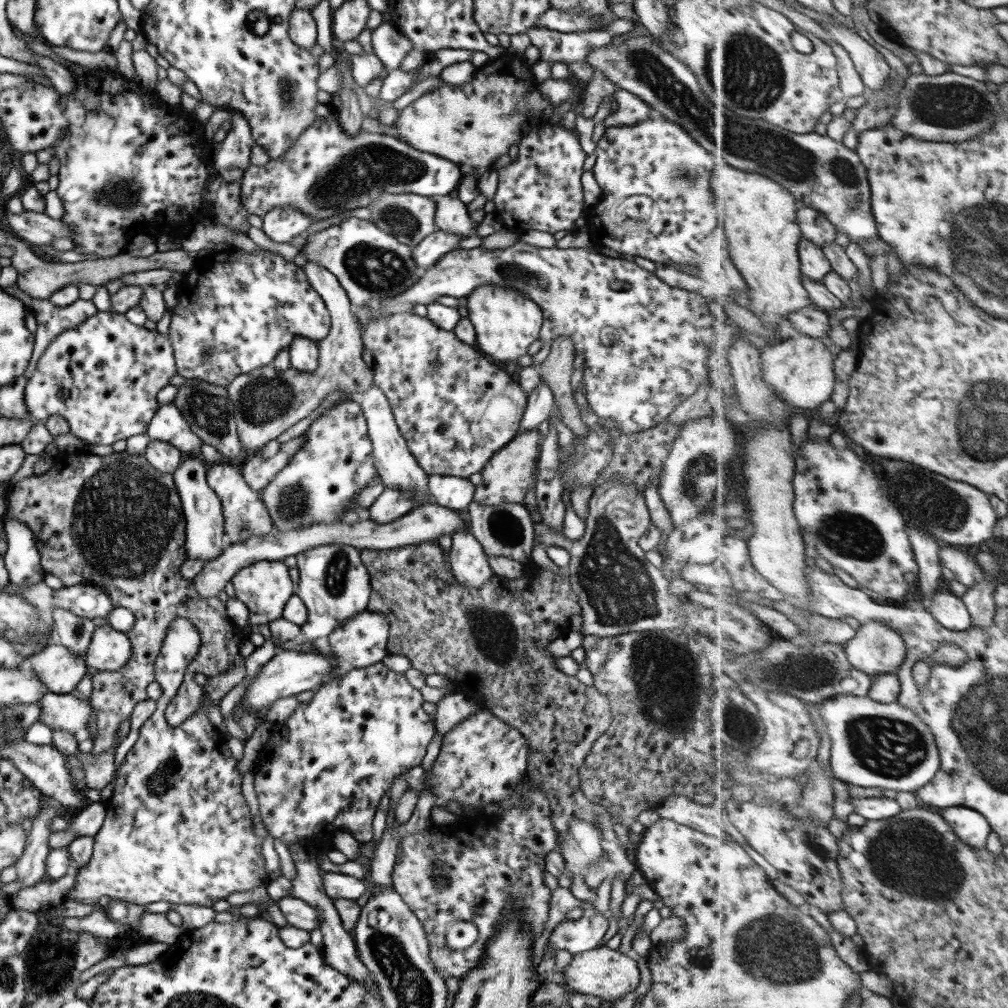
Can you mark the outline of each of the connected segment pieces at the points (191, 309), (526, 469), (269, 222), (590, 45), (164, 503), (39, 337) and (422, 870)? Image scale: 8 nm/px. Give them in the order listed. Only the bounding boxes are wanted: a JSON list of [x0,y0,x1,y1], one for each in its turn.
[[168,248,331,386],[473,428,540,504],[262,206,314,243],[526,19,635,63],[4,449,246,757],[3,285,97,378],[392,775,558,981]]

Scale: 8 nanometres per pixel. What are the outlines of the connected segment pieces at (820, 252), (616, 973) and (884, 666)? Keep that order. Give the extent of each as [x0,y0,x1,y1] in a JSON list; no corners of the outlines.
[[800,236,834,283],[564,946,640,1002],[845,620,908,678]]

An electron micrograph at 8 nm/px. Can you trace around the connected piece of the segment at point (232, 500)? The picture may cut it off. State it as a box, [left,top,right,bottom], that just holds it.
[207,459,275,545]

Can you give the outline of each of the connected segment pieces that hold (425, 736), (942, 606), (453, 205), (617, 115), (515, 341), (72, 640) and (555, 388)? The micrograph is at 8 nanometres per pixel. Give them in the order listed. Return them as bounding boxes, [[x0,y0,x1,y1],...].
[[252,661,436,856],[932,591,975,631],[434,195,479,239],[606,88,651,127],[466,285,542,362],[52,608,95,656],[538,337,589,437]]

